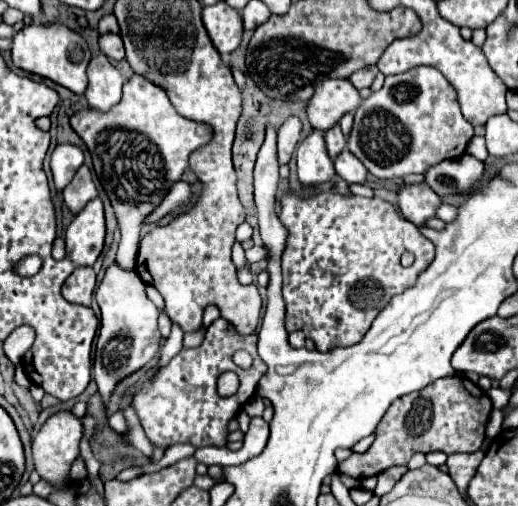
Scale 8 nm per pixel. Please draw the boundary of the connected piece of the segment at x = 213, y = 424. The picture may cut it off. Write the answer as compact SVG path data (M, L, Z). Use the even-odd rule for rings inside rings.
M217 318L199 348L181 350L165 368L147 380L141 390L131 398L131 404L141 420L141 426L151 440L151 444L159 448L167 448L179 442L189 442L197 448L201 446L225 446L227 424L235 414L245 406L245 402L255 394L257 382L267 372L265 362L257 354L257 334L241 336L233 330L229 322ZM237 350L247 350L253 356L251 368L239 368L231 358ZM223 372L239 372L239 390L229 398L221 398L217 394L217 378Z

